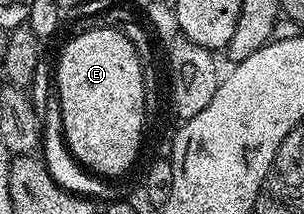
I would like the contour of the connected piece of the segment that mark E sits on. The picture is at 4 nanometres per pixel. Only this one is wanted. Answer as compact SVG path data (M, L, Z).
M92 28L76 33L63 46L59 63L55 66L55 89L60 102L63 139L72 156L84 168L98 176L123 174L135 162L139 145L143 142L146 120L146 88L143 80L145 68L129 40L116 30Z

